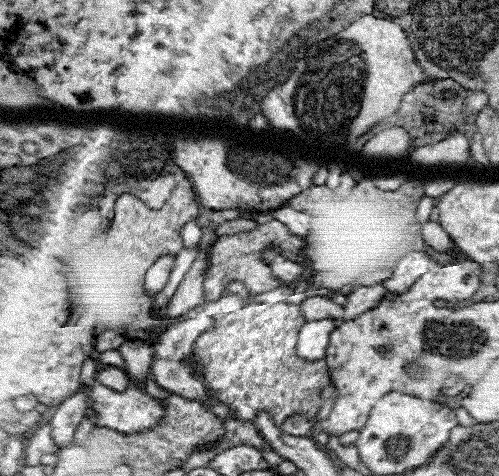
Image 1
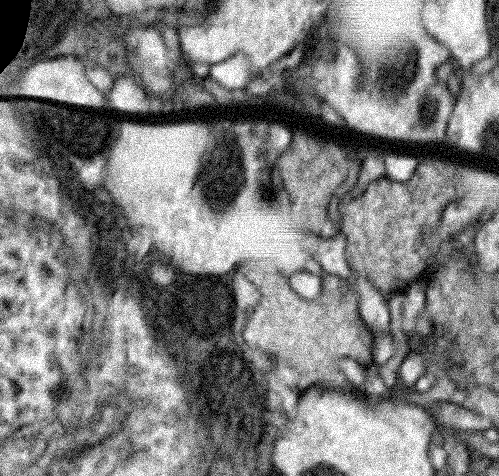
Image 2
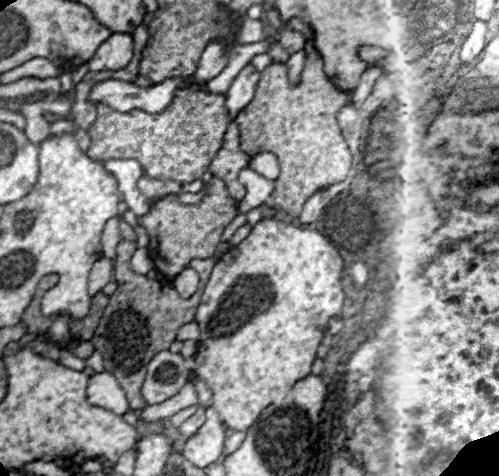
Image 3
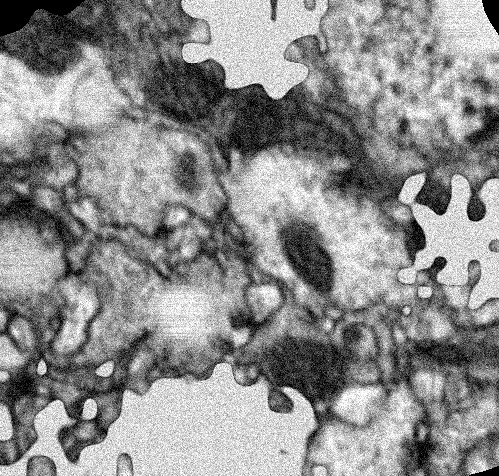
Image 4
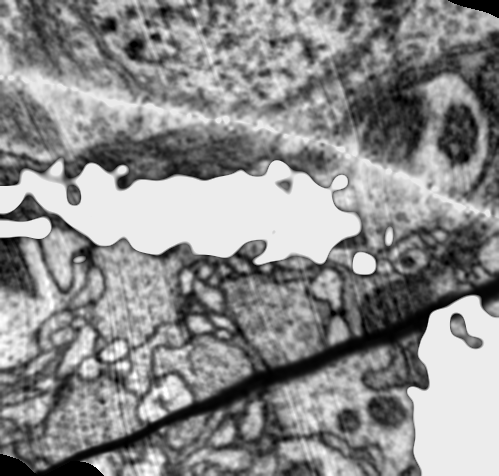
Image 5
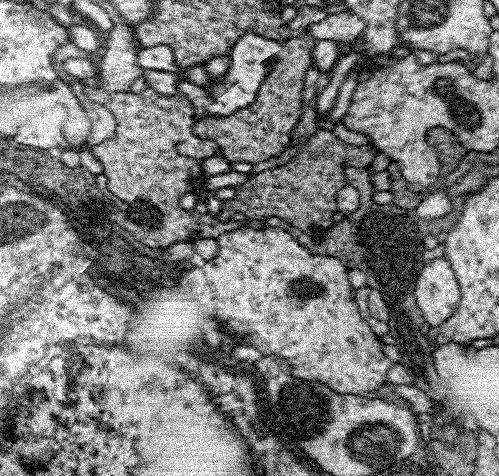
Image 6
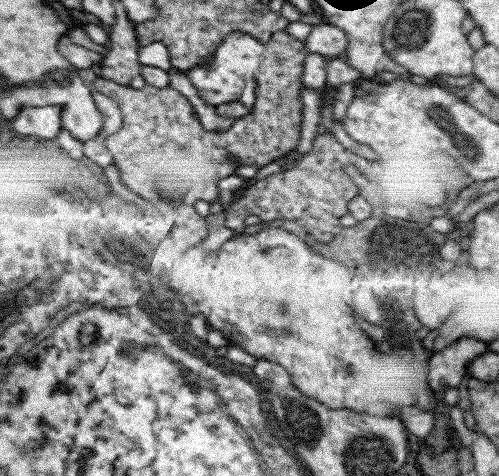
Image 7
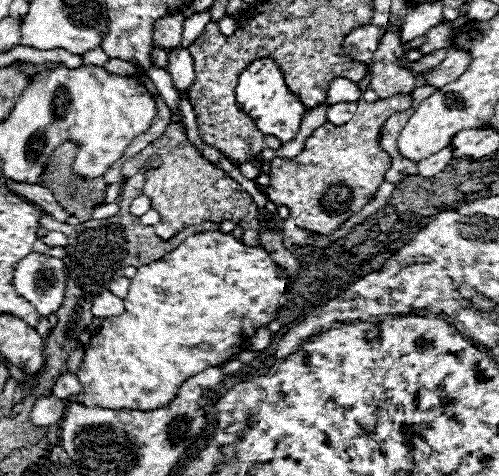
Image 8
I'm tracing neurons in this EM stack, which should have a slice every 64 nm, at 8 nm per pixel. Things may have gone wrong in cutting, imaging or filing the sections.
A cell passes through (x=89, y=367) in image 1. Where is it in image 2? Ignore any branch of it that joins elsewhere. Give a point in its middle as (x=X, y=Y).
(x=443, y=391)

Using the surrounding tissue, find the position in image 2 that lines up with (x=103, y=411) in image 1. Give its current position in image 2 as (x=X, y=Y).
(x=442, y=382)

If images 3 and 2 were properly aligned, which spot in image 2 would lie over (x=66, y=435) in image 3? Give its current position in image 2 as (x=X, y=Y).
(x=233, y=8)

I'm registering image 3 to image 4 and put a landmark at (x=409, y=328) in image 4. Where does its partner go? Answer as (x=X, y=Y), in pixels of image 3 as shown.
(x=191, y=426)

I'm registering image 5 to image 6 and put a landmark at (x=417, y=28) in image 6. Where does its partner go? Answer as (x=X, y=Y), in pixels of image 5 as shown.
(x=302, y=466)

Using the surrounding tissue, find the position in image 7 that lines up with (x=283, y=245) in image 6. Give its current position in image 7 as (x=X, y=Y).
(x=287, y=251)

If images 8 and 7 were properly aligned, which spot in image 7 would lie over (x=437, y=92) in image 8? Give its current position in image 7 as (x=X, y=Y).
(x=74, y=70)

